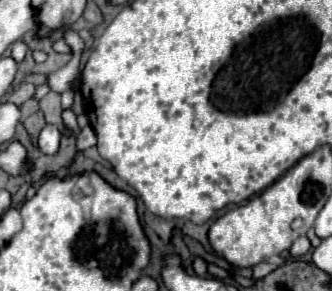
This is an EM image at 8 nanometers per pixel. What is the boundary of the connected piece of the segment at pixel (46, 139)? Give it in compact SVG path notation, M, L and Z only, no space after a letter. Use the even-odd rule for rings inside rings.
M48 124L42 128L40 136L38 136L38 148L42 154L48 154L48 156L54 156L58 152L58 146L60 146L60 130L54 126L54 124Z

